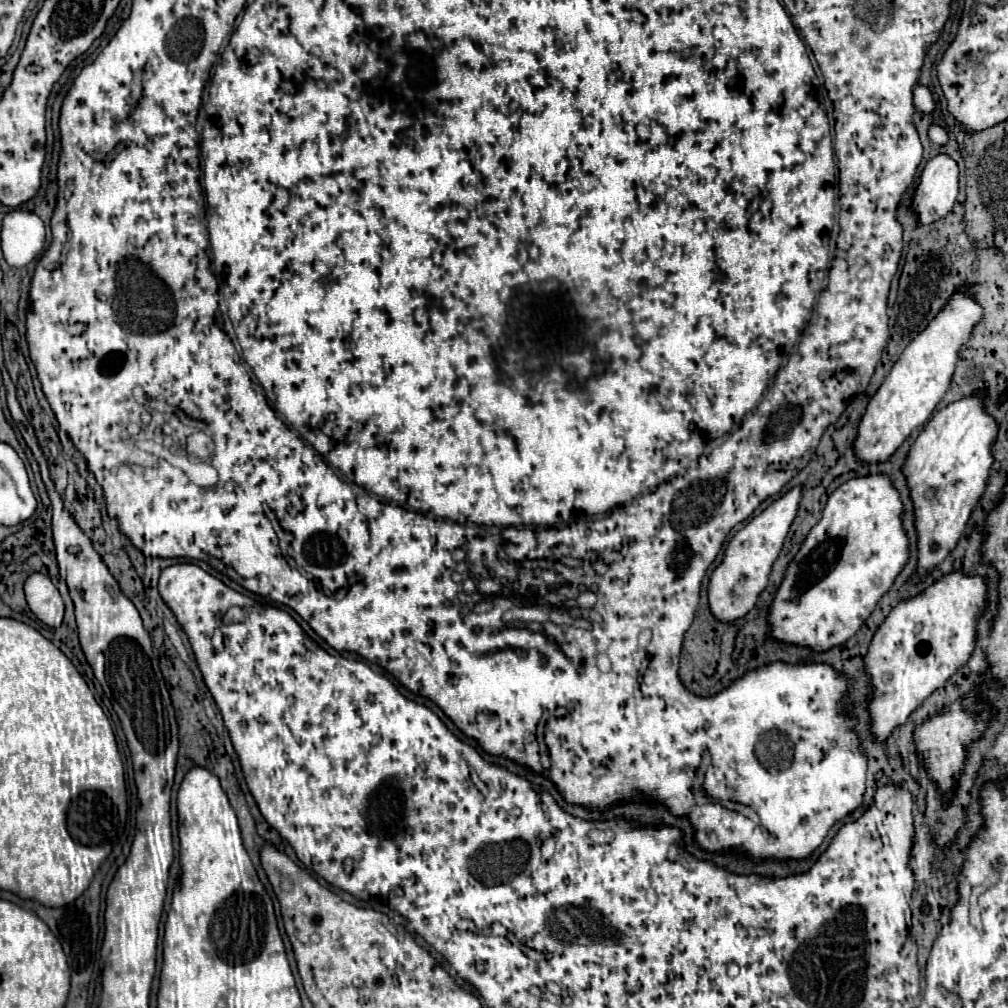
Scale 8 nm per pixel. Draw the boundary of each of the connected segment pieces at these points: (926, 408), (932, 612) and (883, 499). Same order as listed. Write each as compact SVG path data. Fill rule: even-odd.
M954 294L948 306L942 308L942 312L928 324L928 328L906 346L878 392L870 398L858 424L856 454L860 454L864 462L886 462L910 436L910 432L930 418L936 404L942 400L950 386L958 348L970 338L972 328L980 318L982 308L970 296Z
M954 572L954 574L948 574L948 576L944 576L942 580L934 582L924 594L914 596L914 598L908 598L908 600L902 600L896 608L892 608L892 612L886 616L886 620L882 622L882 626L876 630L876 634L874 634L874 638L872 638L870 646L868 646L868 652L866 652L866 656L864 656L864 672L866 672L866 676L868 676L868 680L870 680L870 686L872 686L870 700L868 700L868 706L866 706L866 708L868 708L868 714L870 714L870 732L872 732L872 736L874 736L878 742L886 742L886 738L894 732L894 728L902 726L902 724L908 720L908 716L910 716L910 714L912 714L912 712L914 712L914 710L916 710L936 688L944 686L944 682L946 682L960 666L964 666L964 664L968 662L970 652L972 652L972 648L974 648L976 614L982 612L984 602L986 602L986 582L984 582L980 576L968 578L968 576L962 576L960 572ZM916 626L922 626L922 630L916 632Z
M886 474L852 478L838 486L826 502L822 518L808 532L800 550L788 564L784 580L772 600L772 634L780 642L792 642L792 646L810 648L814 652L826 652L844 644L874 610L882 594L886 594L906 564L908 538L902 530L902 502L898 492Z

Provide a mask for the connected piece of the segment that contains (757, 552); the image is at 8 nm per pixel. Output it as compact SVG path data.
M800 486L788 490L784 496L774 500L764 512L754 516L728 542L724 558L720 566L710 574L710 584L708 584L708 602L716 620L734 622L736 618L742 618L744 614L748 614L748 610L752 610L758 594L768 584L772 564L778 558L778 552L782 550L784 538L796 516L798 502L800 502Z

